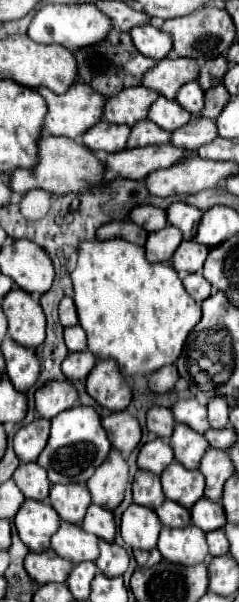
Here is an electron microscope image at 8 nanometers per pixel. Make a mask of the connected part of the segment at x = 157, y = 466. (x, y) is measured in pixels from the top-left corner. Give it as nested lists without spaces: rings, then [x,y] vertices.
[[[162,439],[144,443],[138,453],[138,467],[152,473],[162,473],[172,461],[174,461],[174,453],[170,445]]]

